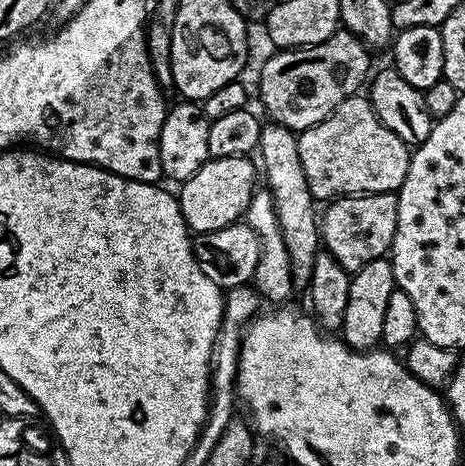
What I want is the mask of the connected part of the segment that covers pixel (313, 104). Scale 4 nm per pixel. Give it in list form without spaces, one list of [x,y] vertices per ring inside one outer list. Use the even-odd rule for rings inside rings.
[[[338,29],[327,40],[295,50],[278,49],[261,66],[261,102],[268,117],[279,125],[300,132],[319,124],[343,100],[354,97],[370,77],[370,47],[348,30]],[[366,77],[366,78],[365,78]]]

